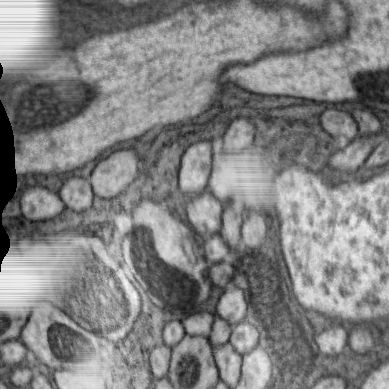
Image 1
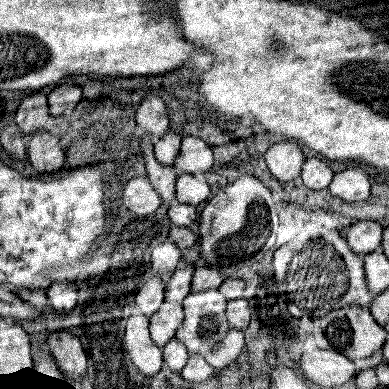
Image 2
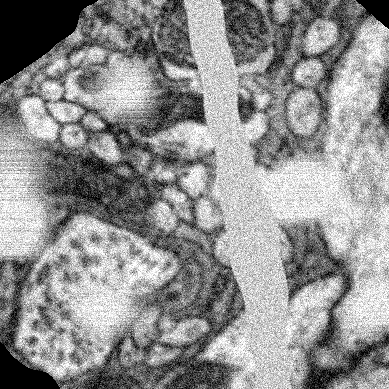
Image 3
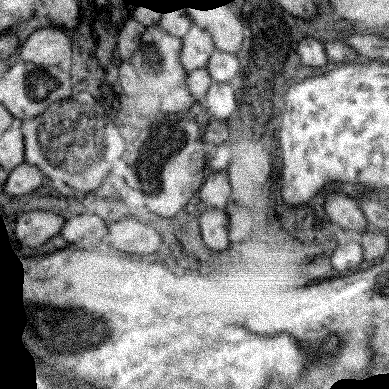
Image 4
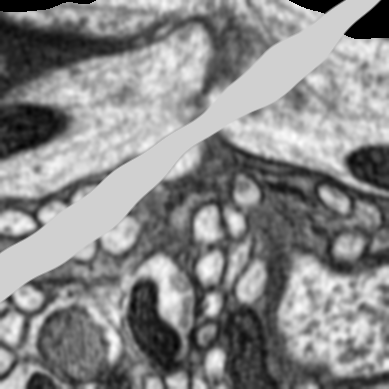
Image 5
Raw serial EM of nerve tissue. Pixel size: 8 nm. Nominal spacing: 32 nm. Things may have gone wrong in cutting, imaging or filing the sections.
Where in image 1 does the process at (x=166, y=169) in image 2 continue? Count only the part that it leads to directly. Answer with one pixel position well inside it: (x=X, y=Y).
(x=232, y=220)

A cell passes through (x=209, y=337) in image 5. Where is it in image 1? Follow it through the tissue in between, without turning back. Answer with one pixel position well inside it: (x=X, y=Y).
(x=221, y=274)

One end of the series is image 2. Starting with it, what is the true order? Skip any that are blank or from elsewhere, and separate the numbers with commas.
2, 5, 4, 3, 1

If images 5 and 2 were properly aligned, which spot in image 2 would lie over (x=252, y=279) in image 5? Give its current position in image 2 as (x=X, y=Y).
(x=142, y=195)

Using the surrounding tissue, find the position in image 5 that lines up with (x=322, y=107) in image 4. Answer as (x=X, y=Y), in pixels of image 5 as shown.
(x=320, y=337)

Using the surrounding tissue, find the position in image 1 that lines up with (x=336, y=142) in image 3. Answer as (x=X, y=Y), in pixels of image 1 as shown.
(x=126, y=129)

